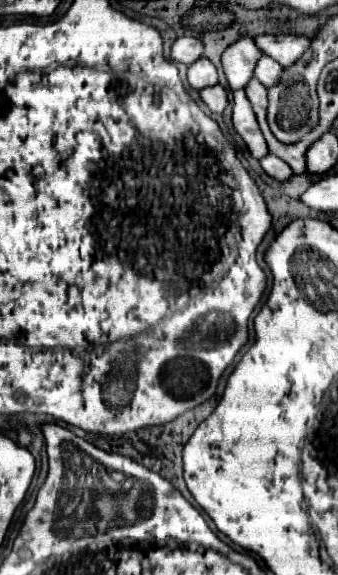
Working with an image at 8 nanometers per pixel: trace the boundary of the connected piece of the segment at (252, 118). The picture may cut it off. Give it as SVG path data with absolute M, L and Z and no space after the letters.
M236 90L234 92L234 112L232 112L232 120L234 120L234 128L236 132L244 138L244 142L248 144L248 150L254 158L264 158L268 154L268 146L266 140L260 132L256 114L252 112L252 104L246 96L244 90Z

